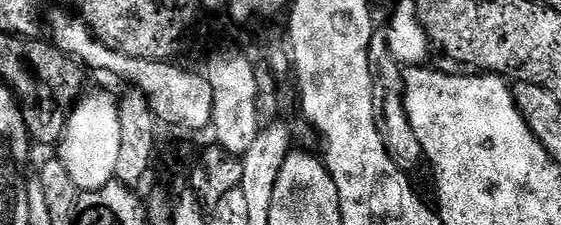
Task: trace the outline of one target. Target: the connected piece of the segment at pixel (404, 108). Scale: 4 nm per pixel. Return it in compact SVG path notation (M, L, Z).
M373 34L372 43L368 46L368 56L370 57L370 73L372 74L372 92L374 93L374 121L378 125L378 133L382 137L383 144L386 145L389 157L405 173L412 173L419 163L423 162L423 151L418 143L418 137L414 134L414 125L410 125L408 116L408 105L406 102L406 71L388 44L387 34Z

